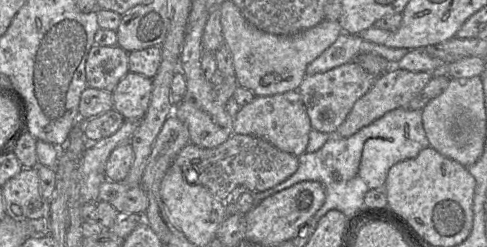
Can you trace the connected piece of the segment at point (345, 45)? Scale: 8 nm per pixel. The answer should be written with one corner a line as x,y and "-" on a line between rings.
342,32
331,46
307,66
306,75
311,76
326,72
338,66
350,63
355,57
364,53
379,55
394,66
408,52
409,50
405,48
388,48
366,41
359,35

